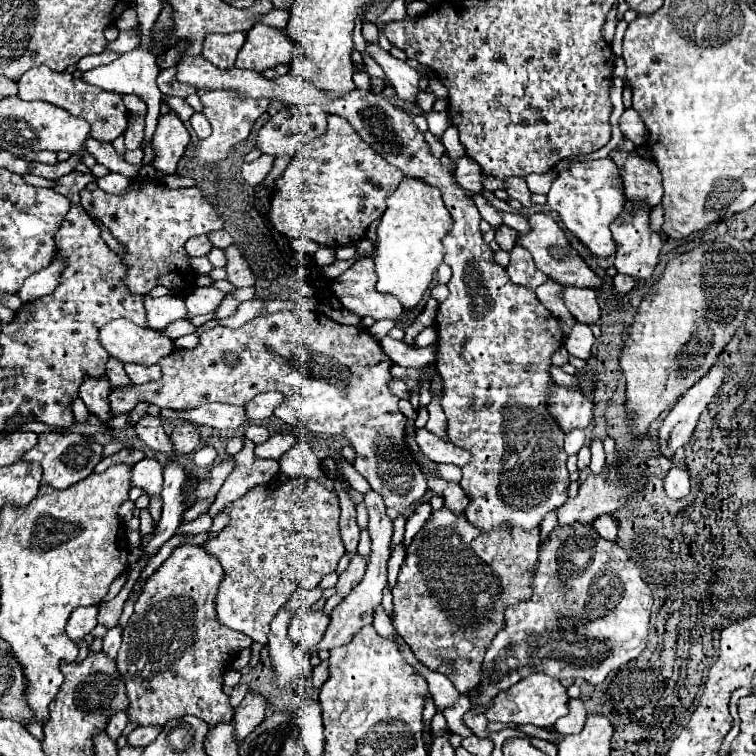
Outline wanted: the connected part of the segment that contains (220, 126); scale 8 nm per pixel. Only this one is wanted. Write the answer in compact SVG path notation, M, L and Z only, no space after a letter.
M210 90L204 96L200 96L200 102L204 106L202 112L212 126L212 134L206 140L198 142L192 160L198 166L214 166L214 164L226 160L230 156L232 148L248 138L254 122L260 118L260 114L266 112L270 98L256 98L254 100L254 98L244 98L244 96L240 96L238 92L232 92L232 90Z

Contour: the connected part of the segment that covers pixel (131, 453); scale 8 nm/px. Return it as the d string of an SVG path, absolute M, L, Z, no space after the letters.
M122 448L120 452L116 452L116 454L112 454L112 456L106 456L106 458L102 458L100 462L98 462L98 468L94 468L94 472L96 474L100 474L100 472L104 472L106 468L110 468L110 466L114 466L114 464L118 464L118 462L124 462L124 464L130 464L130 466L134 466L138 460L142 460L144 458L144 452L142 450L134 450L134 448Z

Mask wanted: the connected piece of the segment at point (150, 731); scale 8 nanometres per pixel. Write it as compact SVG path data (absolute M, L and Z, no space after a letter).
M140 726L128 736L130 746L148 746L162 732L162 726Z

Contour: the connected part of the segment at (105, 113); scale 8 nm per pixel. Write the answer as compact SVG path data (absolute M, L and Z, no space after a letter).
M36 66L22 74L22 78L18 80L18 86L20 86L18 96L22 100L50 102L58 108L68 110L72 116L84 118L92 126L90 136L94 140L114 142L118 136L124 134L124 130L128 126L128 110L126 110L120 94L96 88L96 86L84 82L82 78L74 78L70 72L54 72L48 66Z

